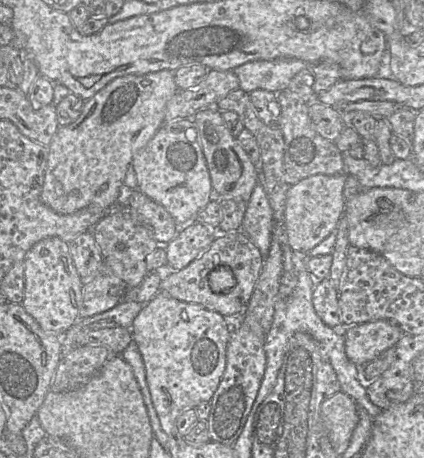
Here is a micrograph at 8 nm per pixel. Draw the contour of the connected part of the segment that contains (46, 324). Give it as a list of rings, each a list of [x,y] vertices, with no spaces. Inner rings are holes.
[[[58,237],[45,238],[33,245],[23,261],[25,288],[22,306],[43,330],[62,335],[79,319],[84,287],[68,242]]]

